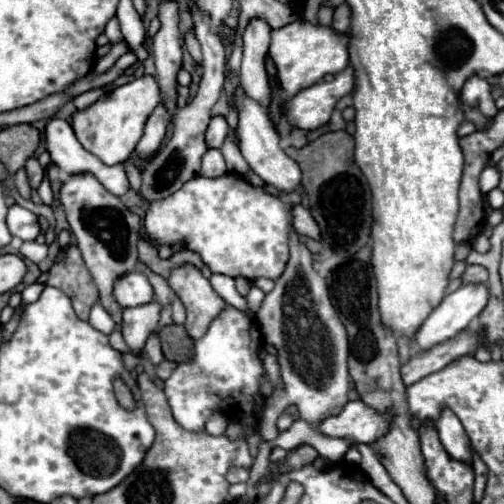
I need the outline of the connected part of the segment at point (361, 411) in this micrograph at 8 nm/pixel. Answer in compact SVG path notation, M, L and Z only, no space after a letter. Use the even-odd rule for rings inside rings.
M349 401L337 415L327 415L317 423L317 433L327 437L373 443L387 431L387 415L371 411L363 401Z

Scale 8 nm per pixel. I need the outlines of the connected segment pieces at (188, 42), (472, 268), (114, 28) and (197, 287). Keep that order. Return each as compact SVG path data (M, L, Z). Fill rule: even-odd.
M193 31L185 33L185 49L193 55L195 61L201 61L201 45L199 45L199 41L197 41Z
M467 265L463 275L461 275L461 283L477 283L477 285L485 285L487 283L487 269L481 265Z
M109 21L109 23L107 23L105 35L109 37L109 43L111 43L111 45L117 45L117 43L123 41L123 35L121 35L121 29L119 29L117 21Z
M191 265L175 269L169 277L169 285L187 309L187 333L193 339L201 339L207 333L211 321L221 315L227 303L213 291L211 283L203 279L201 271Z

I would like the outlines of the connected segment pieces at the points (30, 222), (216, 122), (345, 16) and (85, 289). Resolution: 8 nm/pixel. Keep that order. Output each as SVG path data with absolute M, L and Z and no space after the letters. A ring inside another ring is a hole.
M13 205L9 207L9 215L7 215L7 227L11 231L11 235L23 239L23 241L33 241L39 235L39 221L37 215L33 215L31 211L23 209L21 205Z
M213 117L205 133L205 143L209 149L219 149L227 135L227 121L223 117Z
M343 3L343 5L339 5L339 7L335 9L331 27L333 27L337 33L347 33L347 31L349 31L349 25L351 25L351 11L349 11L349 7Z
M69 247L65 251L65 255L67 255L67 259L63 263L55 263L49 269L47 285L65 291L73 299L75 309L81 309L85 305L89 307L95 301L93 279L89 275L77 247Z

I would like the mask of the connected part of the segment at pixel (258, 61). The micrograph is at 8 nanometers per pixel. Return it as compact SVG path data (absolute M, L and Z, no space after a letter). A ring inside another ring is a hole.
M251 19L243 33L243 63L241 63L241 85L257 103L269 105L269 79L265 71L265 55L271 43L271 27L265 19Z

